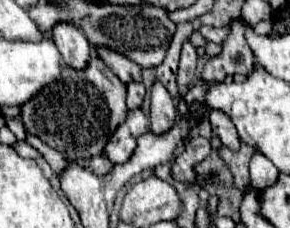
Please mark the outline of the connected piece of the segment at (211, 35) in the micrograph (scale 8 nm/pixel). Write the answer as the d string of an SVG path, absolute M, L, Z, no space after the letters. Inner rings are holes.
M239 16L239 18L231 18L231 22L229 22L227 26L223 26L223 28L201 26L201 28L199 28L199 32L201 32L207 40L211 40L211 42L215 42L215 44L223 44L223 42L225 42L225 38L229 36L229 28L231 28L231 24L233 24L235 20L243 20L243 18L241 18L241 16Z

